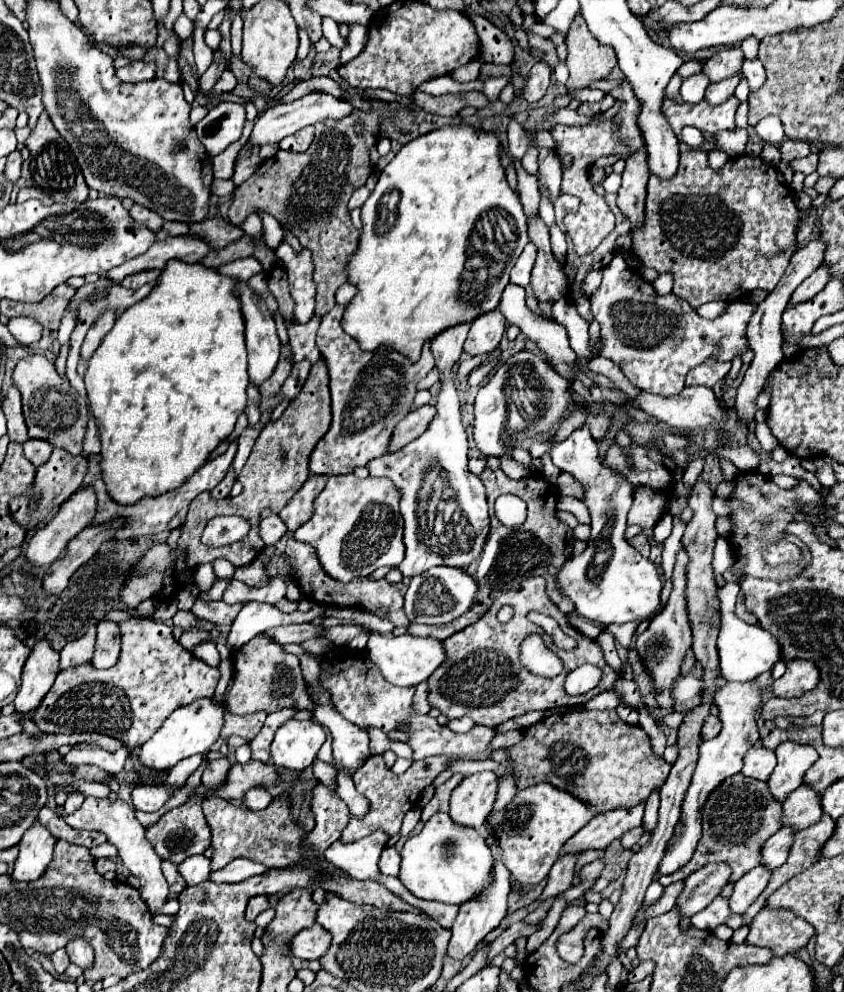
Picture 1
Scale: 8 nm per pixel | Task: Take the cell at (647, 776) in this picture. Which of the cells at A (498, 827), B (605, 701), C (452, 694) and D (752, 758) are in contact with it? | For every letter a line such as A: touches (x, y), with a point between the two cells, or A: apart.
A: touches (565, 792)
B: touches (599, 709)
C: touches (567, 708)
D: apart

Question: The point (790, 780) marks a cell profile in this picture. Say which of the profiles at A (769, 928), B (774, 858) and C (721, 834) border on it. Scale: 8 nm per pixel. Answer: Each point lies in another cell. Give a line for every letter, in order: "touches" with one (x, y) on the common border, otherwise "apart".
A: apart
B: apart
C: touches (772, 795)

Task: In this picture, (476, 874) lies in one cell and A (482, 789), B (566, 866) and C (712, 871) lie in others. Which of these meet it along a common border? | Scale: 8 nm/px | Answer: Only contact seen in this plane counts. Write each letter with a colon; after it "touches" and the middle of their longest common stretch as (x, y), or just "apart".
A: touches (462, 824)
B: apart
C: apart

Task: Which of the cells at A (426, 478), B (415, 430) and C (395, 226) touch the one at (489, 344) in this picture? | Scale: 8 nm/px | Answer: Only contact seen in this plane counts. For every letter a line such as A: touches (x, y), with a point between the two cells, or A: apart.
A: touches (465, 339)
B: apart
C: touches (482, 314)

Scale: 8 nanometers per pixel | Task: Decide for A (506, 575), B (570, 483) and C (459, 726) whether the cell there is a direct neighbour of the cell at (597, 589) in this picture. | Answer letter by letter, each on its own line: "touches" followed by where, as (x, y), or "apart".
A: touches (559, 589)
B: touches (575, 480)
C: apart

